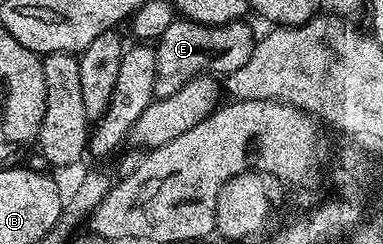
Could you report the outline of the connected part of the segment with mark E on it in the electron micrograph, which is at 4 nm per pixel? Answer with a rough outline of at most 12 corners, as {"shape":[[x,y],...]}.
{"shape":[[176,18],[161,34],[156,97],[245,66],[246,19]]}

